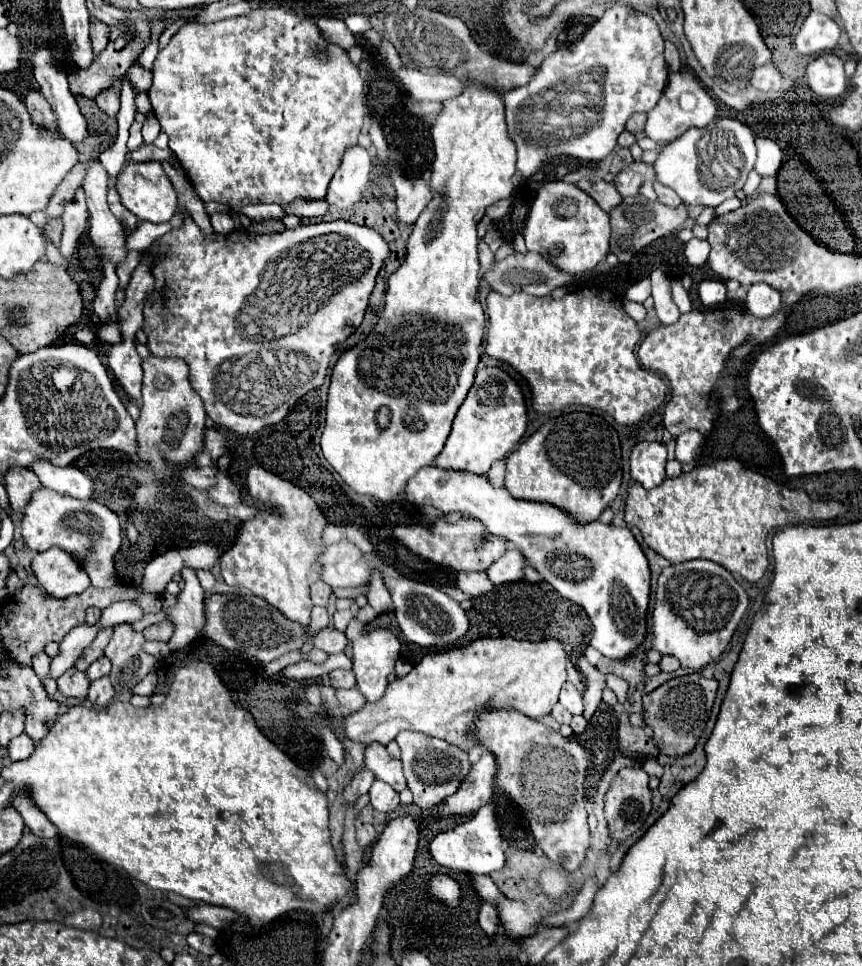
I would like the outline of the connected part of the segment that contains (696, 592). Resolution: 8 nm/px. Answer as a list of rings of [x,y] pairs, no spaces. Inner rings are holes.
[[[688,560],[662,570],[652,608],[652,650],[680,660],[682,668],[700,670],[714,662],[730,644],[748,608],[748,594],[734,576],[716,562]]]

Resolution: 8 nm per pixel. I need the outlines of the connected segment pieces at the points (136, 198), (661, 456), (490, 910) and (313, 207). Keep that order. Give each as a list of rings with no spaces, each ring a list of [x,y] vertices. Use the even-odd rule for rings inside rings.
[[[144,162],[144,164],[128,164],[116,178],[116,190],[122,196],[122,204],[139,220],[152,223],[168,222],[178,208],[178,194],[166,176],[160,162]]]
[[[638,442],[630,454],[630,474],[632,480],[640,482],[644,488],[658,486],[664,476],[666,466],[666,446],[660,442]]]
[[[480,899],[480,908],[478,912],[478,923],[480,927],[488,936],[493,936],[497,930],[498,922],[498,913],[494,906]]]
[[[294,200],[292,204],[284,206],[286,214],[294,214],[300,220],[310,220],[310,218],[318,218],[326,212],[328,204],[324,200]]]

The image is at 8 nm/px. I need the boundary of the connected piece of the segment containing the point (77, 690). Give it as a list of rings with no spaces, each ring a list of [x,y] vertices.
[[[76,668],[64,672],[64,676],[58,678],[58,688],[64,696],[86,696],[90,686],[90,680],[86,672],[80,672]]]

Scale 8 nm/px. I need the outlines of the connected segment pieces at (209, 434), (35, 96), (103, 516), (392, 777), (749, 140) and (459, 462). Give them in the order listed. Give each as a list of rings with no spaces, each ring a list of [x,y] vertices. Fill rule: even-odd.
[[[206,428],[204,430],[204,450],[210,454],[212,458],[212,468],[216,468],[218,458],[226,452],[226,438],[214,430],[214,428]]]
[[[28,90],[24,96],[24,102],[26,102],[30,116],[36,120],[36,124],[44,124],[48,128],[56,126],[56,118],[52,114],[52,108],[38,90]]]
[[[40,488],[32,494],[30,504],[26,506],[22,518],[22,536],[30,550],[44,552],[52,546],[64,548],[68,554],[80,558],[82,568],[96,588],[112,588],[116,584],[114,554],[122,542],[122,530],[118,516],[106,506],[90,500],[82,502],[70,496],[62,496],[48,488]]]
[[[372,742],[372,744],[368,744],[364,748],[364,766],[376,778],[380,778],[386,784],[390,784],[396,792],[402,792],[406,788],[406,780],[404,780],[404,774],[402,774],[402,762],[394,760],[386,752],[384,744]]]
[[[716,118],[704,128],[690,128],[680,138],[666,144],[654,162],[658,180],[670,186],[688,206],[718,206],[736,196],[754,168],[756,148],[752,130],[734,118]],[[700,144],[704,144],[700,148]]]
[[[488,366],[488,368],[480,368],[476,372],[476,380],[466,396],[466,400],[462,402],[454,424],[452,424],[452,432],[444,444],[444,450],[438,454],[438,458],[434,460],[434,464],[438,468],[444,470],[468,470],[468,472],[476,472],[476,474],[486,474],[492,466],[492,462],[506,458],[512,450],[516,450],[520,438],[526,432],[526,404],[524,404],[524,394],[520,384],[502,368],[498,366]]]

